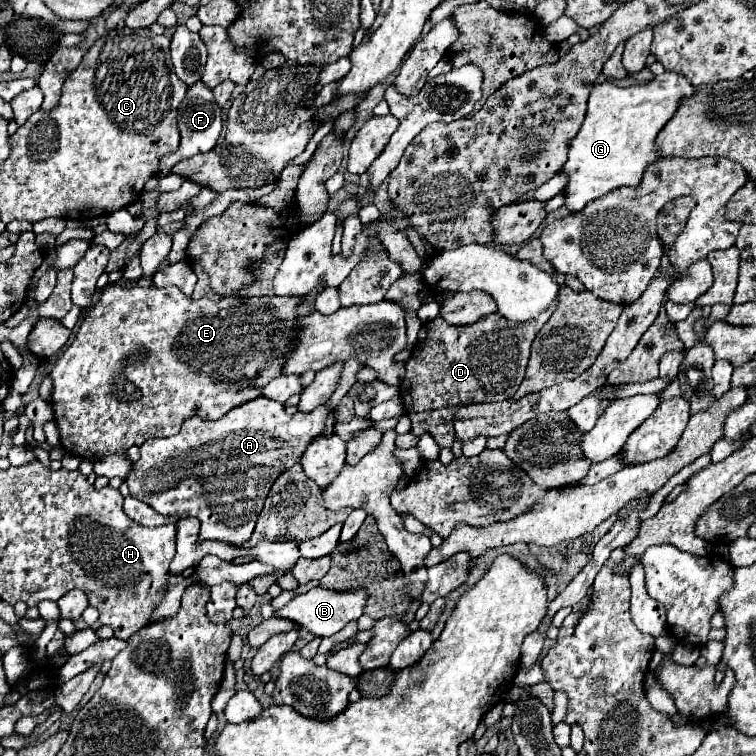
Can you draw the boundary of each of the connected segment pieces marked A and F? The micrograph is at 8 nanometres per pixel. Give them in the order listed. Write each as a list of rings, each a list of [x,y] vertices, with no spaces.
[[[257,397],[255,401],[245,403],[239,409],[231,409],[217,421],[191,417],[183,423],[177,435],[165,439],[147,439],[141,445],[141,459],[133,463],[133,469],[125,483],[129,485],[129,493],[135,499],[151,505],[157,513],[197,517],[201,521],[201,539],[243,545],[253,533],[255,521],[263,509],[263,501],[271,489],[271,481],[275,481],[279,473],[299,461],[311,439],[323,431],[323,425],[331,413],[333,411],[329,409],[329,403],[323,403],[311,413],[299,411],[295,415],[289,415],[285,413],[285,407],[281,403],[267,397]]]
[[[201,81],[195,83],[193,87],[189,87],[185,99],[181,101],[179,105],[179,131],[181,131],[181,145],[175,153],[169,153],[167,157],[161,159],[161,165],[159,165],[159,177],[165,177],[171,173],[171,167],[183,159],[189,159],[197,153],[205,153],[209,149],[213,149],[217,145],[217,139],[219,139],[219,133],[221,133],[221,125],[223,125],[223,119],[221,119],[221,109],[217,107],[215,99],[213,99],[213,93],[211,89],[207,89]]]

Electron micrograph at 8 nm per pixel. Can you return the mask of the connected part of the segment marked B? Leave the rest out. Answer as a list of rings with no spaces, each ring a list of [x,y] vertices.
[[[317,587],[317,589],[311,589],[305,595],[299,595],[293,601],[289,601],[283,609],[275,611],[275,615],[299,623],[305,631],[309,631],[309,633],[313,633],[317,637],[327,637],[327,635],[333,635],[333,633],[341,631],[349,621],[359,619],[363,615],[365,601],[367,601],[367,593],[365,591],[337,593],[337,591],[329,591],[329,589]]]

